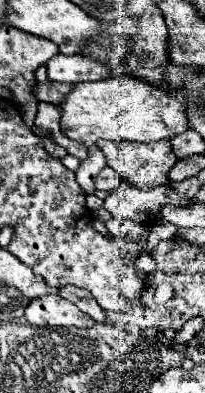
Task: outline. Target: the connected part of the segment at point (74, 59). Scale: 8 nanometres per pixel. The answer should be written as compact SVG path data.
M56 54L52 60L48 60L48 78L52 82L92 82L92 80L104 80L112 76L112 68L108 62L98 62L90 56L82 54Z

